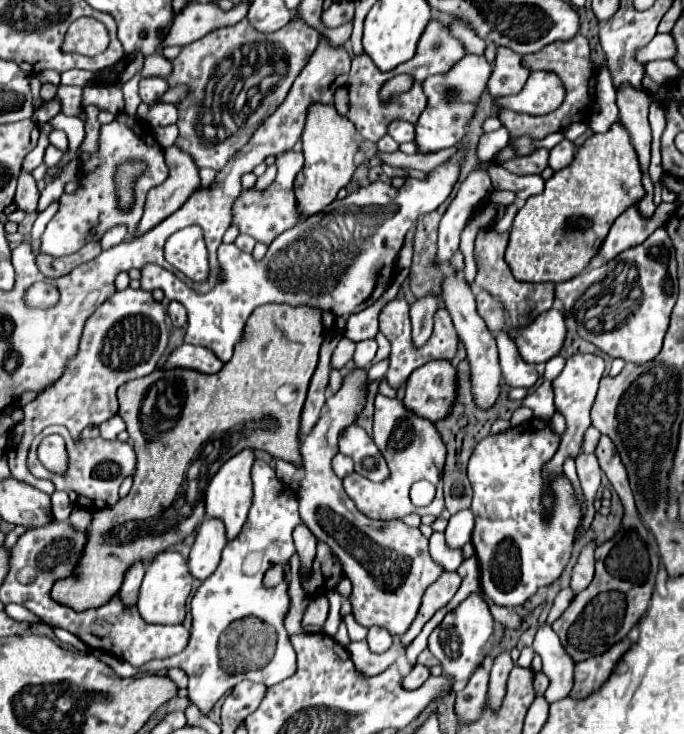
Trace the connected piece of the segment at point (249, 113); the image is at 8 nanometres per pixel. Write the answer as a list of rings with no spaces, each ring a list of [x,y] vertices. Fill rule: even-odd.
[[[294,16],[284,28],[280,28],[272,34],[254,32],[250,28],[248,20],[244,18],[234,26],[218,28],[218,30],[206,34],[204,38],[192,42],[192,44],[186,44],[182,48],[180,56],[172,60],[174,72],[168,78],[170,86],[182,82],[182,84],[188,84],[188,88],[190,88],[190,94],[178,106],[178,122],[176,124],[180,128],[180,134],[176,138],[176,148],[190,154],[198,168],[212,168],[212,170],[220,172],[228,164],[228,160],[242,146],[246,146],[250,142],[252,134],[262,126],[262,122],[270,114],[274,114],[274,110],[284,102],[296,76],[306,66],[312,52],[316,50],[318,40],[320,40],[320,32]],[[256,48],[272,48],[266,62],[262,62],[262,64],[258,62],[258,50]]]

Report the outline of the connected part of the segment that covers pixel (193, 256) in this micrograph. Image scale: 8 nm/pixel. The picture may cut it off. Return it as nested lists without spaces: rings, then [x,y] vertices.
[[[188,226],[174,232],[164,245],[164,257],[176,270],[194,282],[204,282],[206,272],[206,244],[200,226]]]

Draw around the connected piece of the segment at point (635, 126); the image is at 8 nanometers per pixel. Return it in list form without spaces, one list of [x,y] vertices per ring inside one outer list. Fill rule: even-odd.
[[[620,88],[616,92],[618,96],[618,108],[620,108],[620,122],[628,130],[630,140],[638,152],[640,158],[640,168],[642,168],[642,184],[646,190],[646,196],[640,200],[640,212],[650,214],[654,212],[654,182],[650,178],[648,166],[650,166],[650,124],[648,124],[648,106],[652,98],[646,92],[638,92],[634,88]]]

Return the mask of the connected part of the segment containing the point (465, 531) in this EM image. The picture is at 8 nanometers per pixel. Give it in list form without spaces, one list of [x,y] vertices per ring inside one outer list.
[[[470,508],[456,512],[448,520],[448,528],[444,532],[446,542],[450,542],[454,548],[460,548],[472,540],[472,530],[474,530],[474,512]]]

